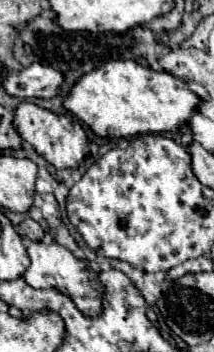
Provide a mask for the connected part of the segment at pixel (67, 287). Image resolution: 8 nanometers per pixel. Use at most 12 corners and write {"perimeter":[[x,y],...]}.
{"perimeter":[[29,241],[23,279],[57,289],[85,317],[103,311],[103,287],[87,259],[59,243]]}

